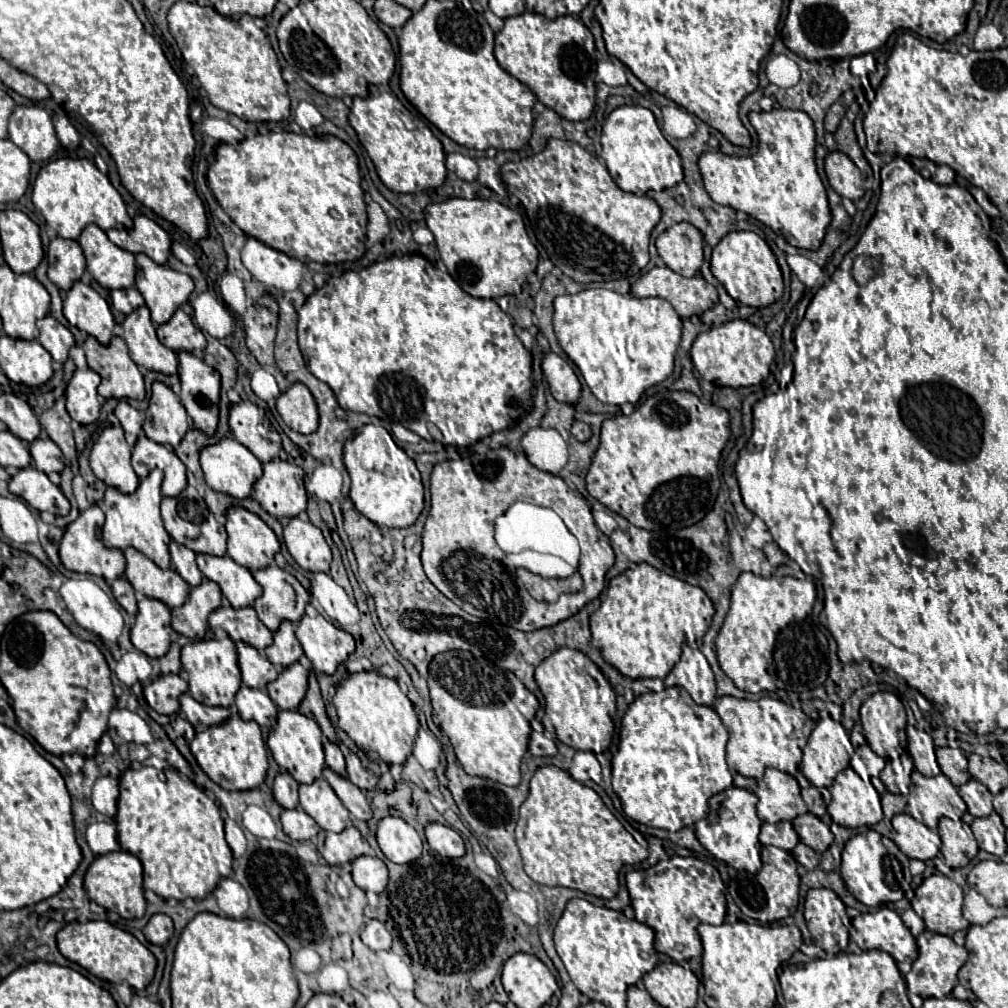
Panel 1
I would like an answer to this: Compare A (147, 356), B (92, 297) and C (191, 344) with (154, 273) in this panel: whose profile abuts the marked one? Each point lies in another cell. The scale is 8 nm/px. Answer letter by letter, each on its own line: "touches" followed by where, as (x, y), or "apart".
A: touches (150, 314)
B: apart
C: touches (171, 316)

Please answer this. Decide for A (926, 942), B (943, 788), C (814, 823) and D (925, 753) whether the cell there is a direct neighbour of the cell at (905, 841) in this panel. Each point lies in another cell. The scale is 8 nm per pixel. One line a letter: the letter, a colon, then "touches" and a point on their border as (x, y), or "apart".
A: apart
B: touches (920, 821)
C: apart
D: apart

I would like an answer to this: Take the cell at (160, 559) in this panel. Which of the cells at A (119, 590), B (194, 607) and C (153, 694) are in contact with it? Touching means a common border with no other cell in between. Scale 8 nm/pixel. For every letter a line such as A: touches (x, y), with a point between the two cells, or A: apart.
A: apart
B: apart
C: apart

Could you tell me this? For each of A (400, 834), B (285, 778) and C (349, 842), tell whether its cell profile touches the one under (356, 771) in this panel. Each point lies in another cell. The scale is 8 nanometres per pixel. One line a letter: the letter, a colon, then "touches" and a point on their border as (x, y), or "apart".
A: apart
B: apart
C: apart

